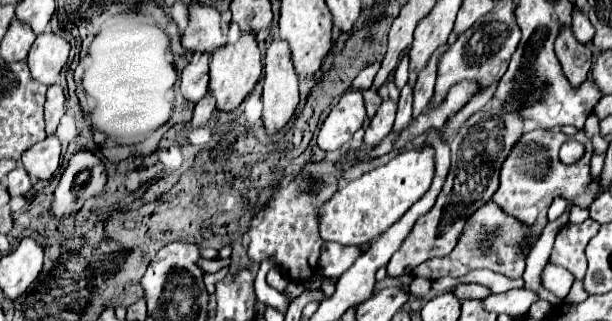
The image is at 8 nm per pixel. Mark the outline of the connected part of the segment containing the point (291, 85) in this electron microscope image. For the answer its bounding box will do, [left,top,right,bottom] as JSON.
[262,40,298,136]

